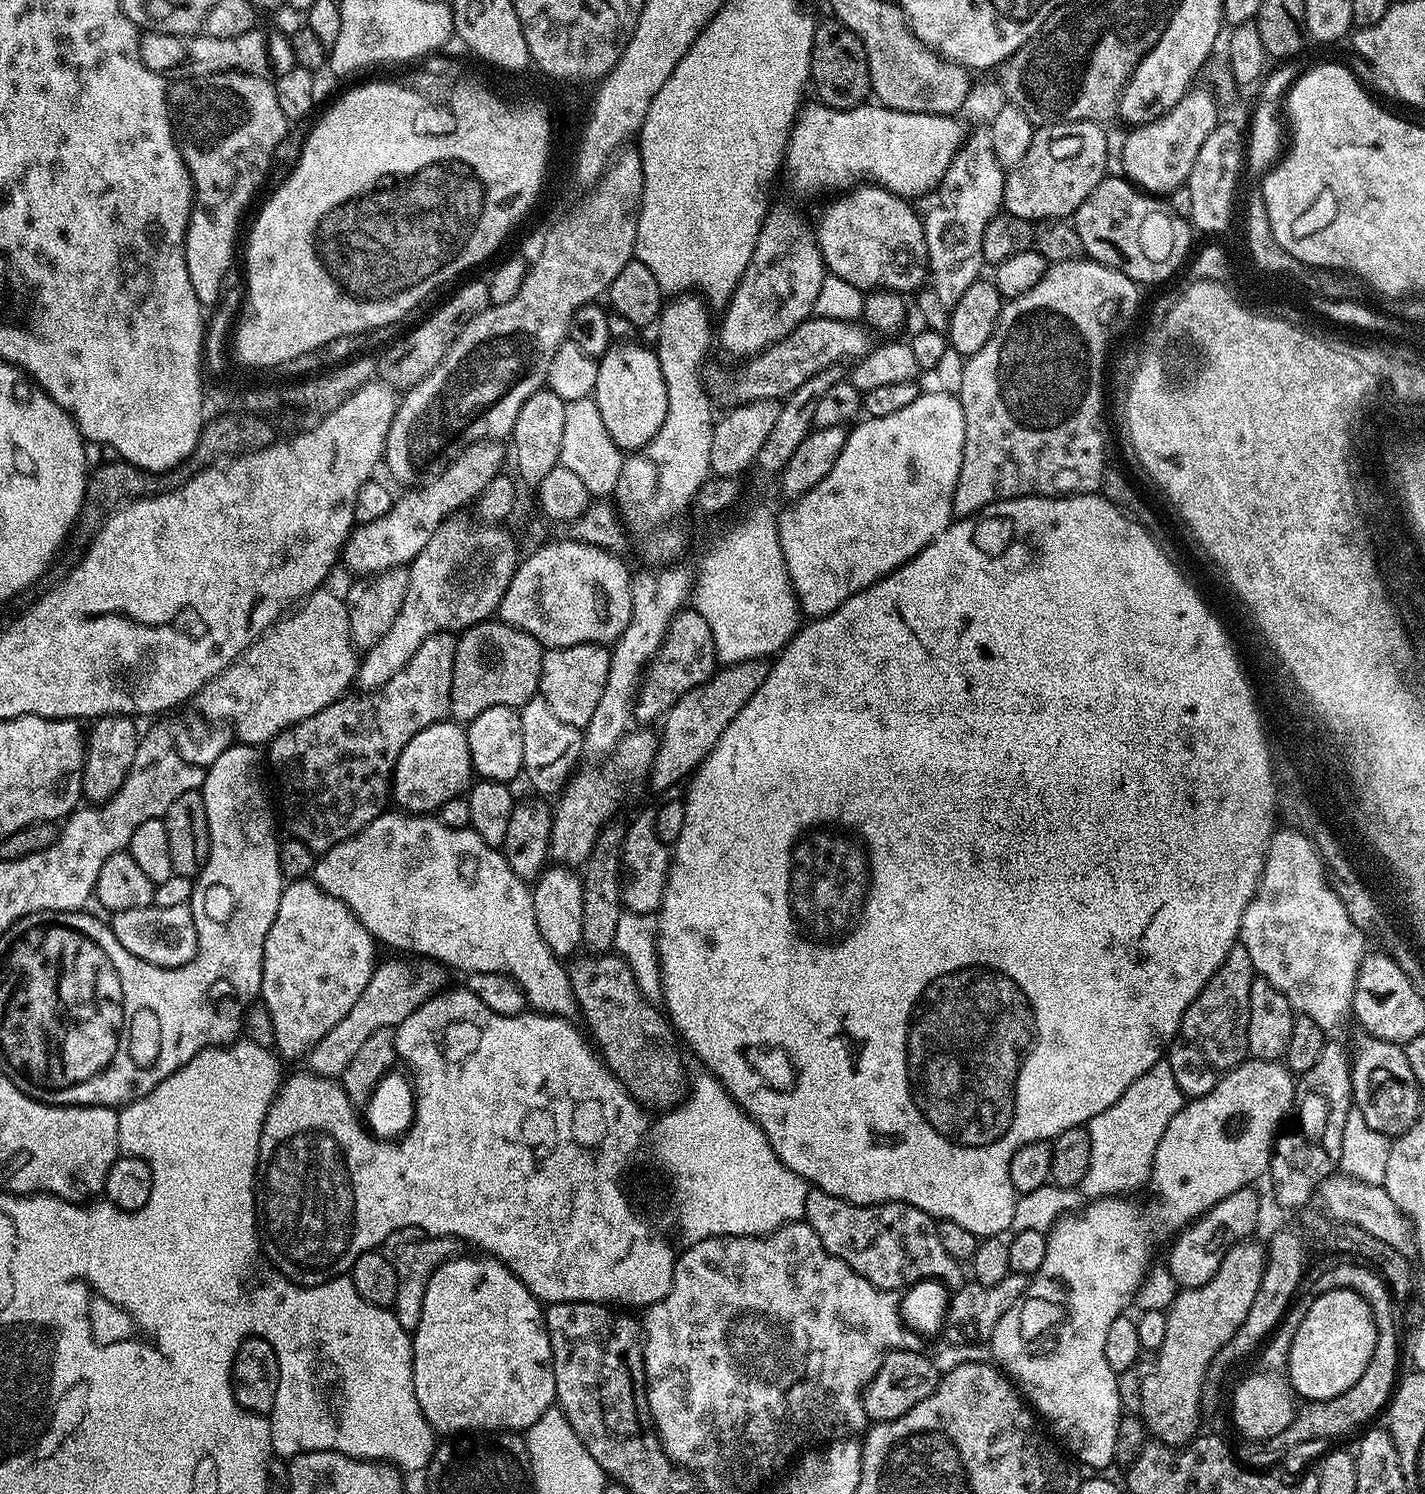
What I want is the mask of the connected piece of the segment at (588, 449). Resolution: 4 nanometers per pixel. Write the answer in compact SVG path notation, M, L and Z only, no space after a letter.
M584 397L565 401L565 432L562 434L562 451L559 454L560 464L585 483L589 495L604 498L606 494L615 493L618 477L624 465L623 451L609 436L603 425L602 416L593 397Z

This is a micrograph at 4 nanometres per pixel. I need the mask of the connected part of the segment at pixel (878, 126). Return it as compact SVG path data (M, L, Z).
M819 102L805 103L788 137L782 168L786 176L788 172L789 186L800 196L816 196L819 192L840 194L866 183L890 190L896 196L927 197L939 188L940 179L965 142L964 124L958 119L955 115L899 112L876 102L865 102L859 108L850 109L829 108Z

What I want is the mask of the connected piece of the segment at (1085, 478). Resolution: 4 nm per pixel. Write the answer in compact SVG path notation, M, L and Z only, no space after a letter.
M1077 258L1075 260L1067 260L1066 262L1058 262L1052 264L1048 269L1048 273L1042 278L1042 282L1038 282L1038 286L1034 286L1034 290L1026 290L1026 294L1022 294L1018 298L1007 301L1000 309L1000 317L994 326L994 334L990 334L990 338L986 342L986 346L982 346L982 350L978 350L978 354L967 357L963 361L964 369L960 372L960 392L958 391L958 399L962 406L962 414L966 422L966 434L964 435L964 449L962 450L962 470L958 474L958 482L954 490L954 498L952 499L952 514L956 518L971 518L977 514L983 513L986 506L997 504L1003 500L1013 500L1014 498L1022 498L1023 496L1086 496L1095 493L1097 489L1103 485L1106 465L1104 465L1104 436L1100 433L1100 411L1104 408L1104 355L1108 352L1108 343L1112 340L1112 335L1131 318L1136 312L1136 307L1140 304L1140 292L1135 280L1126 278L1126 274L1122 274L1113 268L1107 268L1105 264L1099 264L1097 260L1087 258Z

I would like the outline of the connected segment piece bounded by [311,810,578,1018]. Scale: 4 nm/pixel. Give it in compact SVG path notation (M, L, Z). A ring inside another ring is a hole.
M385 810L380 813L374 822L367 824L358 834L354 834L348 840L338 842L330 851L323 853L317 859L316 867L312 869L311 879L316 881L316 885L326 894L341 900L352 913L366 926L366 930L372 935L372 939L384 944L388 948L397 948L400 952L413 952L416 958L427 958L432 962L439 962L449 969L457 968L463 974L473 972L497 972L503 976L508 976L524 992L524 997L528 999L528 1008L537 1012L543 1012L545 1016L563 1016L572 1018L577 1015L576 999L574 990L570 986L567 967L562 963L561 957L556 956L546 946L546 938L542 938L542 930L538 930L538 918L534 918L534 898L532 888L506 862L503 851L500 848L492 848L471 828L451 828L446 826L432 814L413 814L403 810Z

